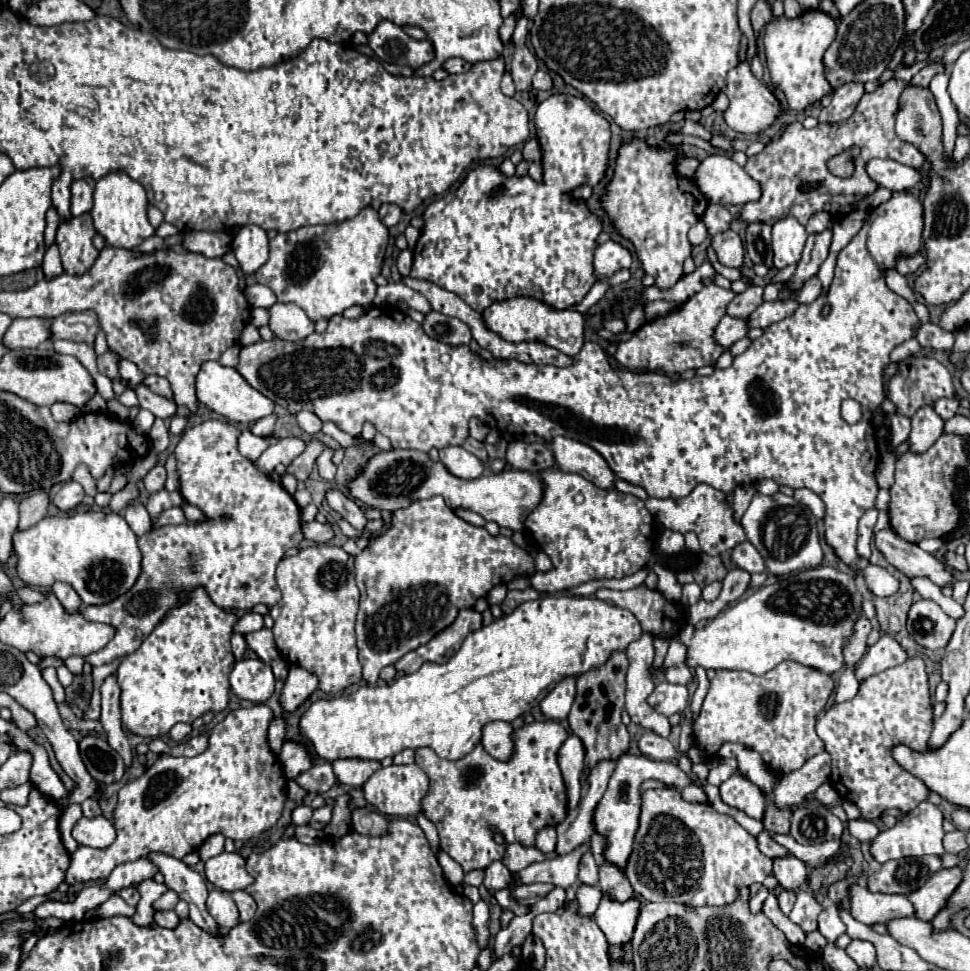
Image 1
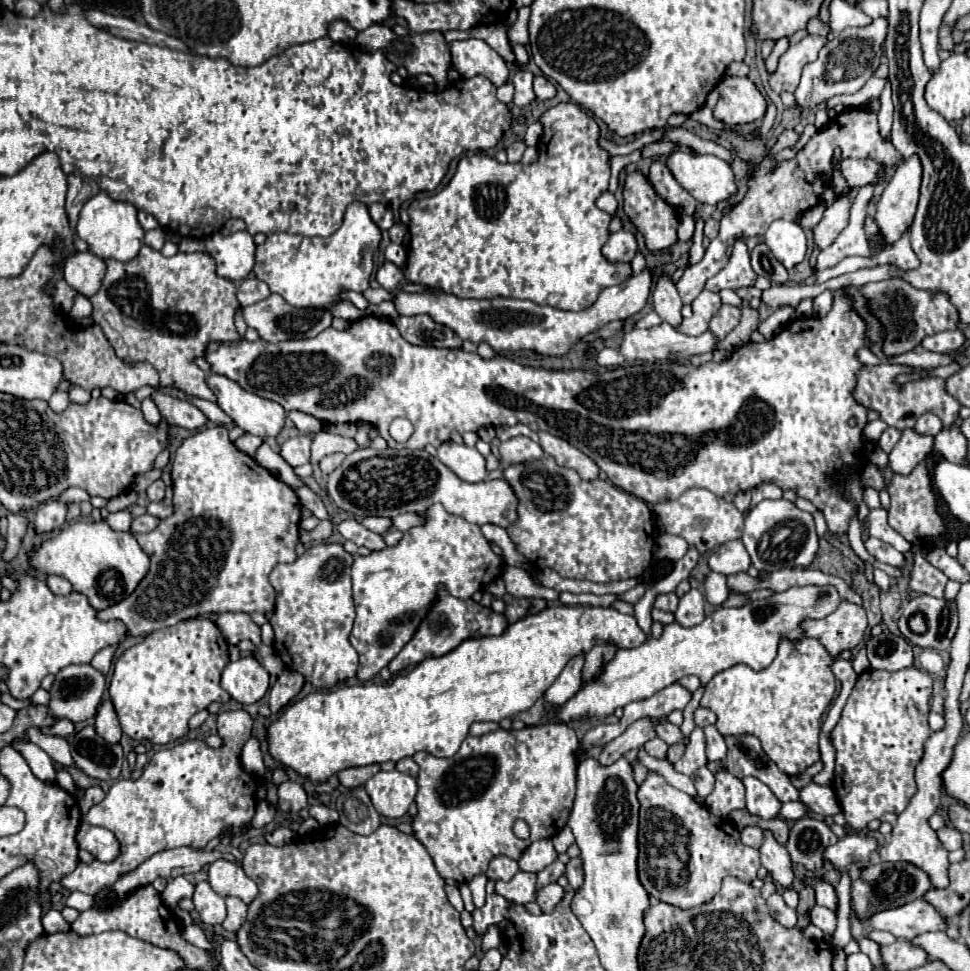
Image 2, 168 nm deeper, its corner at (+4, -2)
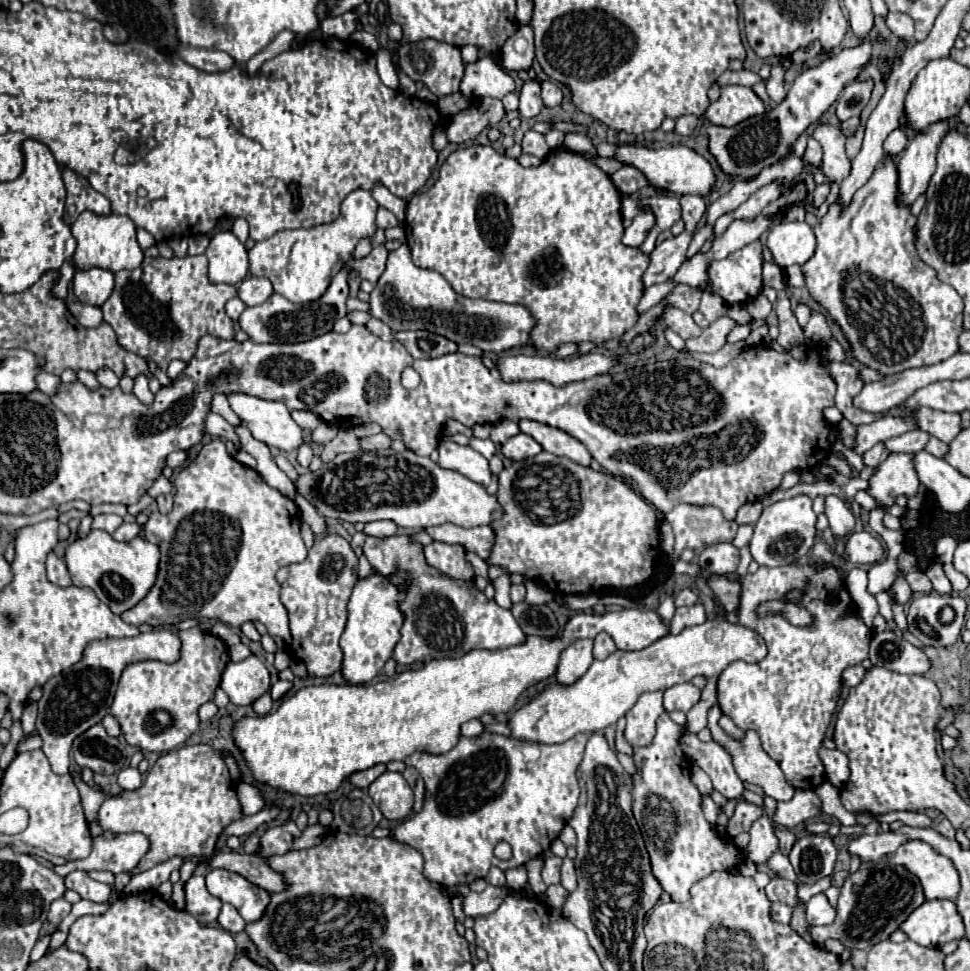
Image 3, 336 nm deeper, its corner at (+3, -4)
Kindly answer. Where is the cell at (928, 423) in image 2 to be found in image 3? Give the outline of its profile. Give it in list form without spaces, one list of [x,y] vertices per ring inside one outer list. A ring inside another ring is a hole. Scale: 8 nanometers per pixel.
[[[914,430],[914,432],[906,432],[902,436],[896,436],[896,438],[890,438],[884,442],[886,450],[888,452],[904,452],[904,454],[914,454],[914,452],[920,452],[924,450],[926,442],[928,442],[930,434],[928,432],[922,432],[922,430]]]

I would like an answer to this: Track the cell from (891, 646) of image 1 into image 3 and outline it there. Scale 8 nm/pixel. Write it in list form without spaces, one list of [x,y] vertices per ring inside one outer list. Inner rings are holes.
[[[884,630],[872,636],[870,662],[898,674],[926,674],[932,666],[930,658],[902,638],[900,632]]]

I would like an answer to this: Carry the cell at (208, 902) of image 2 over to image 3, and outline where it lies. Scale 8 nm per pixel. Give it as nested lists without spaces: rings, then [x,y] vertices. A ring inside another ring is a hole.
[[[194,874],[186,884],[184,884],[184,894],[186,894],[186,910],[202,924],[210,924],[218,918],[222,902],[212,896],[206,890],[204,876]]]

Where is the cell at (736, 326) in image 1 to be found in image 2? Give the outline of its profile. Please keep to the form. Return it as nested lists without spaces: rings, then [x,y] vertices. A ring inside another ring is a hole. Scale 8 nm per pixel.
[[[661,322],[659,326],[653,328],[633,328],[629,332],[625,332],[621,348],[603,348],[597,354],[597,362],[601,366],[619,366],[623,364],[623,360],[643,360],[643,362],[653,362],[653,360],[687,360],[695,354],[705,354],[705,352],[713,352],[719,344],[719,338],[713,338],[713,334],[709,334],[709,330],[701,336],[685,336],[681,332],[675,332],[675,328],[671,328],[667,322]]]

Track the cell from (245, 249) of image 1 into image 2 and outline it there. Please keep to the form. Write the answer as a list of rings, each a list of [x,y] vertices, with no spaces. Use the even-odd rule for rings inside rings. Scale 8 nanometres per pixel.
[[[247,230],[205,238],[205,252],[217,262],[217,274],[235,282],[245,280],[255,266],[255,242]]]

